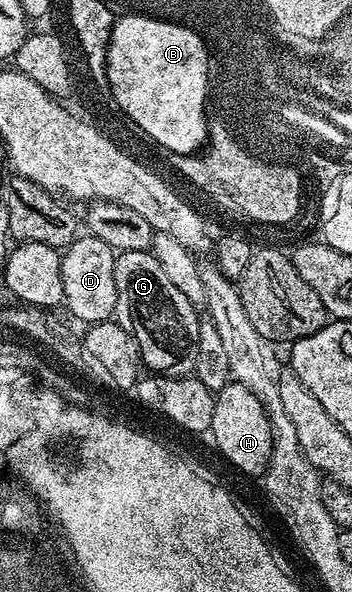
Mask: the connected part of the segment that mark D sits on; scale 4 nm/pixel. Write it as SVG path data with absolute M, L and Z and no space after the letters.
M92 236L74 237L61 254L63 306L84 324L110 321L117 312L115 292L115 251L101 239Z

